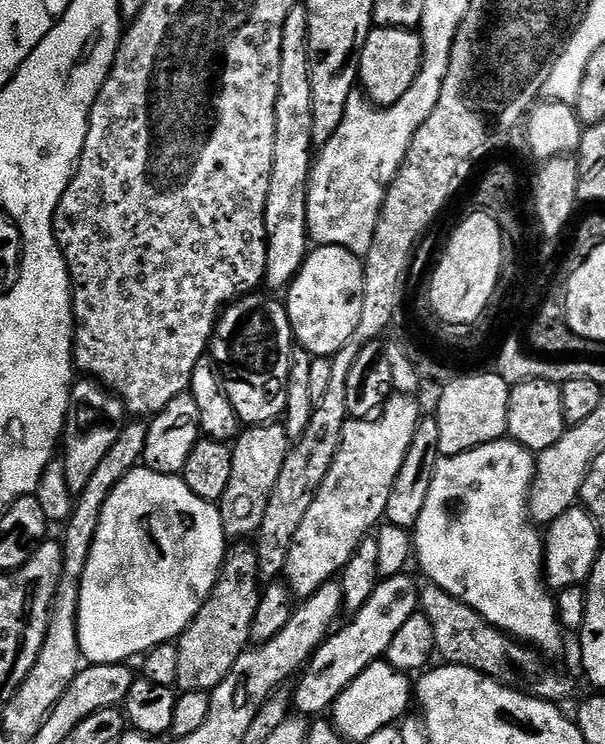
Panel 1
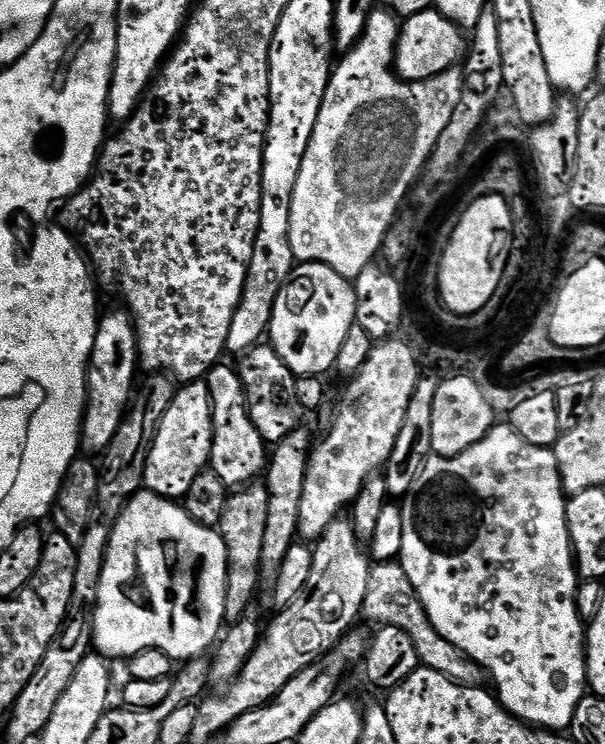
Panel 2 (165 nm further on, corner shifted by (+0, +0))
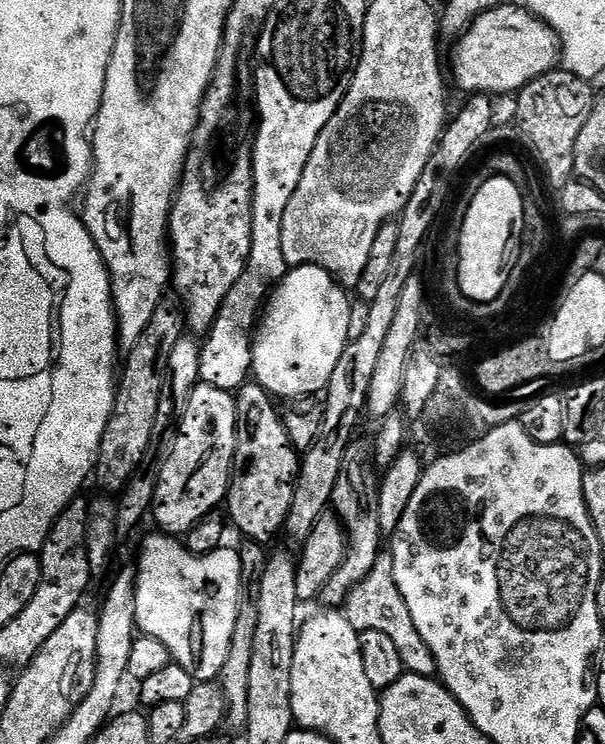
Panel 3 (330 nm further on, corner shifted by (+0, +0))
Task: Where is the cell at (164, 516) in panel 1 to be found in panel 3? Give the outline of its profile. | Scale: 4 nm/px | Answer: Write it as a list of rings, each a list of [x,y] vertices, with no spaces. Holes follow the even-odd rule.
[[[155,534],[148,536],[144,540],[144,545],[140,548],[140,557],[134,561],[136,570],[136,626],[145,636],[158,638],[170,650],[173,661],[186,670],[186,674],[192,676],[196,682],[212,682],[217,679],[226,666],[226,654],[230,654],[230,638],[234,638],[234,622],[238,618],[238,602],[240,601],[240,554],[235,547],[221,546],[215,548],[213,552],[207,552],[205,556],[195,556],[177,537],[167,534]]]

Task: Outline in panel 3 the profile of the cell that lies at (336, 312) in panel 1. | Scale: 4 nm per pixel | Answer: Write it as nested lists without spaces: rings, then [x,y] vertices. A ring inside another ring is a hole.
[[[304,264],[300,268],[292,268],[288,275],[276,285],[270,299],[267,301],[266,307],[263,309],[262,319],[255,329],[252,342],[252,376],[255,383],[261,384],[269,396],[273,398],[279,398],[279,396],[285,396],[285,398],[293,396],[316,396],[327,389],[330,382],[330,373],[334,370],[334,366],[338,366],[338,358],[342,358],[342,350],[348,345],[349,341],[346,329],[350,326],[350,310],[352,309],[353,301],[351,299],[348,300],[347,295],[349,296],[349,293],[341,285],[336,283],[336,279],[332,277],[332,273],[327,272],[325,268],[318,267],[316,264]]]

